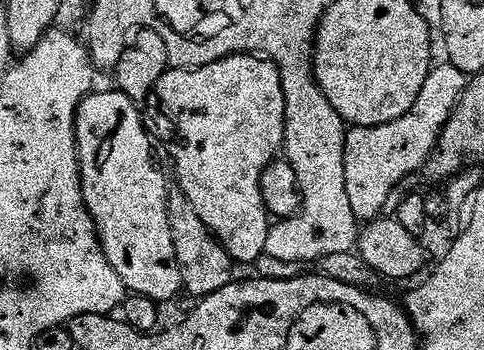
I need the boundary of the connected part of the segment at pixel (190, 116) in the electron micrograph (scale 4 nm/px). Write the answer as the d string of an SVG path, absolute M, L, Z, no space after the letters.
M238 53L229 55L226 59L215 61L211 65L194 67L192 69L170 69L159 77L155 88L155 99L161 102L161 107L165 110L167 118L173 122L173 127L177 130L177 179L176 186L181 188L182 193L191 201L195 213L199 213L203 225L217 240L223 245L223 249L233 258L234 264L253 263L257 258L265 255L265 246L269 236L271 226L271 216L269 210L263 205L263 193L261 192L261 178L263 169L271 165L274 159L278 158L279 152L285 146L285 102L283 101L283 81L277 68L277 64L265 57L258 57L253 53Z

